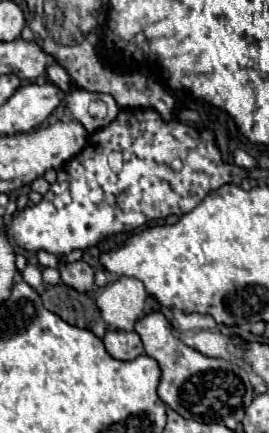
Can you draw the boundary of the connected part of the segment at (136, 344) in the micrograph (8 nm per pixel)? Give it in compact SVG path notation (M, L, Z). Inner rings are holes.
M107 331L105 337L105 349L111 357L131 361L139 355L143 355L143 343L135 331Z

